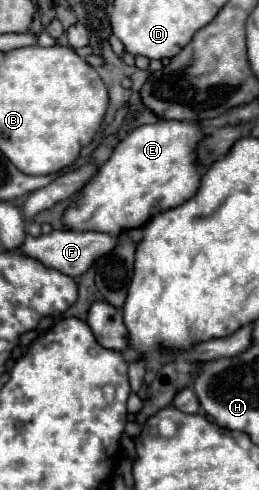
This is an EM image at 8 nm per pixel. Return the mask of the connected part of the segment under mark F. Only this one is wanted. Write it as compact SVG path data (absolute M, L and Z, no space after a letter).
M52 231L48 235L40 235L40 237L32 237L26 235L24 243L20 245L20 249L16 249L22 255L28 255L36 261L40 261L42 265L56 269L68 277L80 277L94 259L98 259L100 255L108 253L112 247L116 245L116 237L108 235L108 233L96 233L96 231Z

